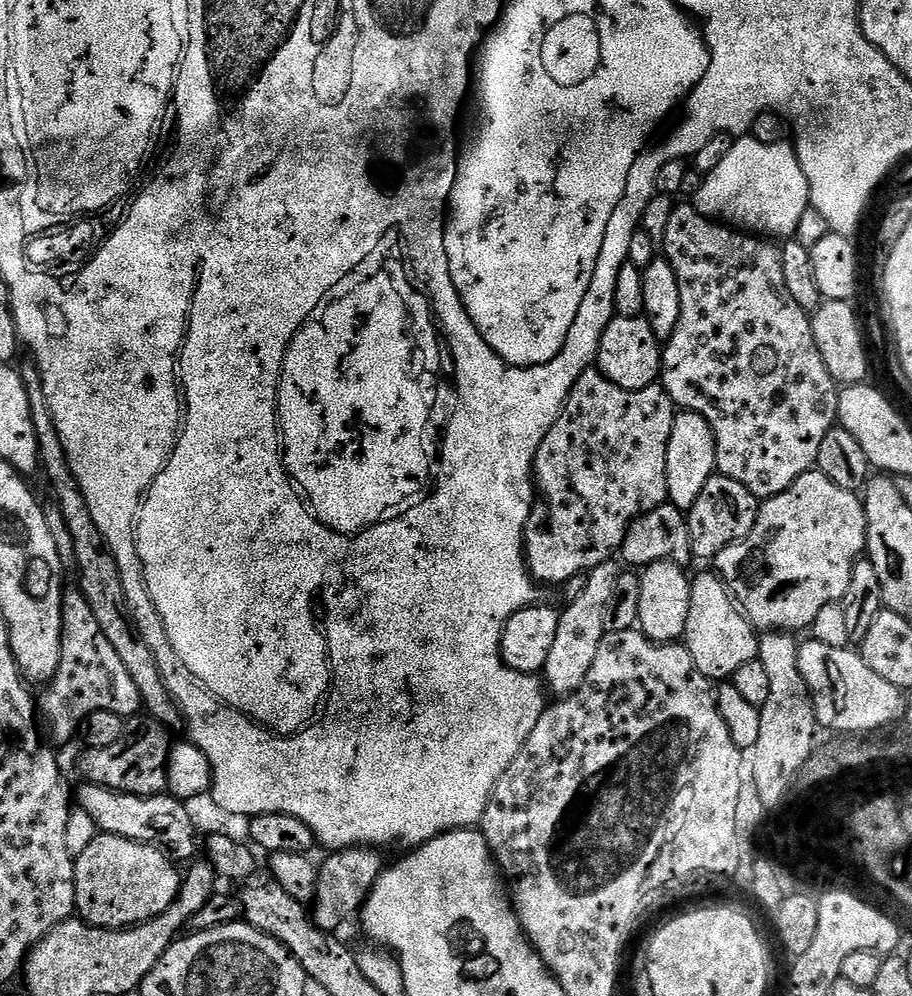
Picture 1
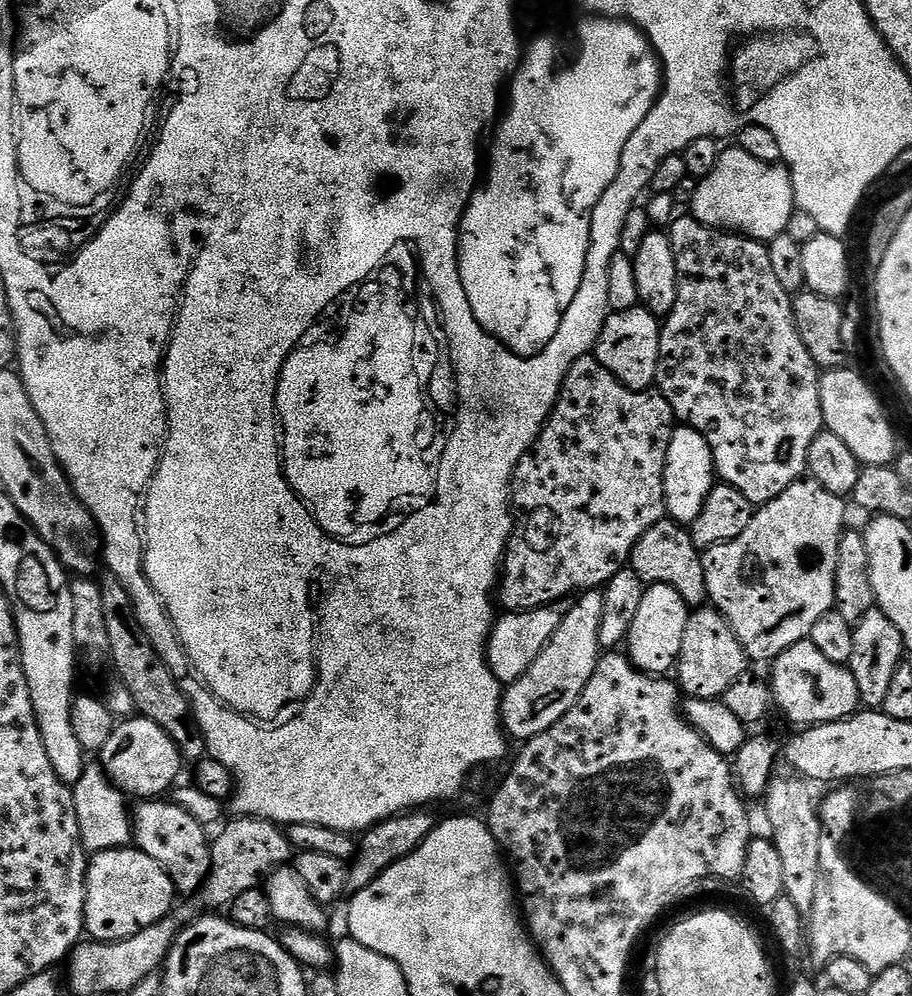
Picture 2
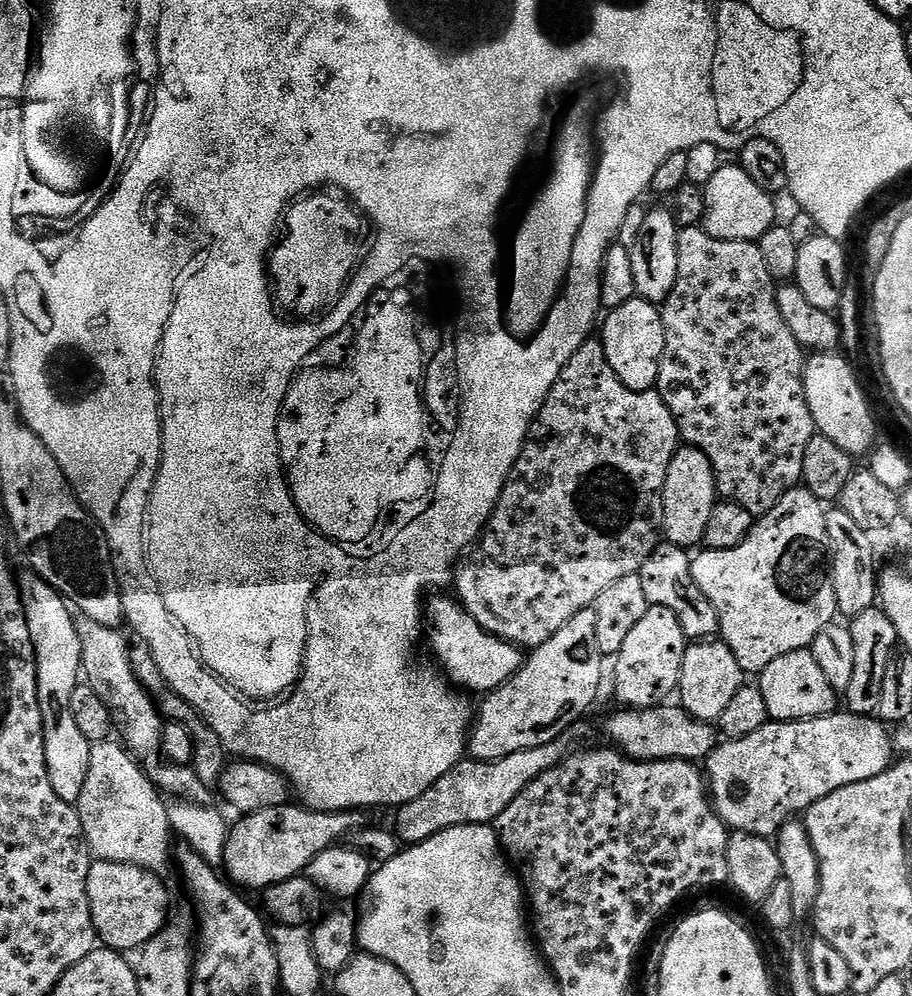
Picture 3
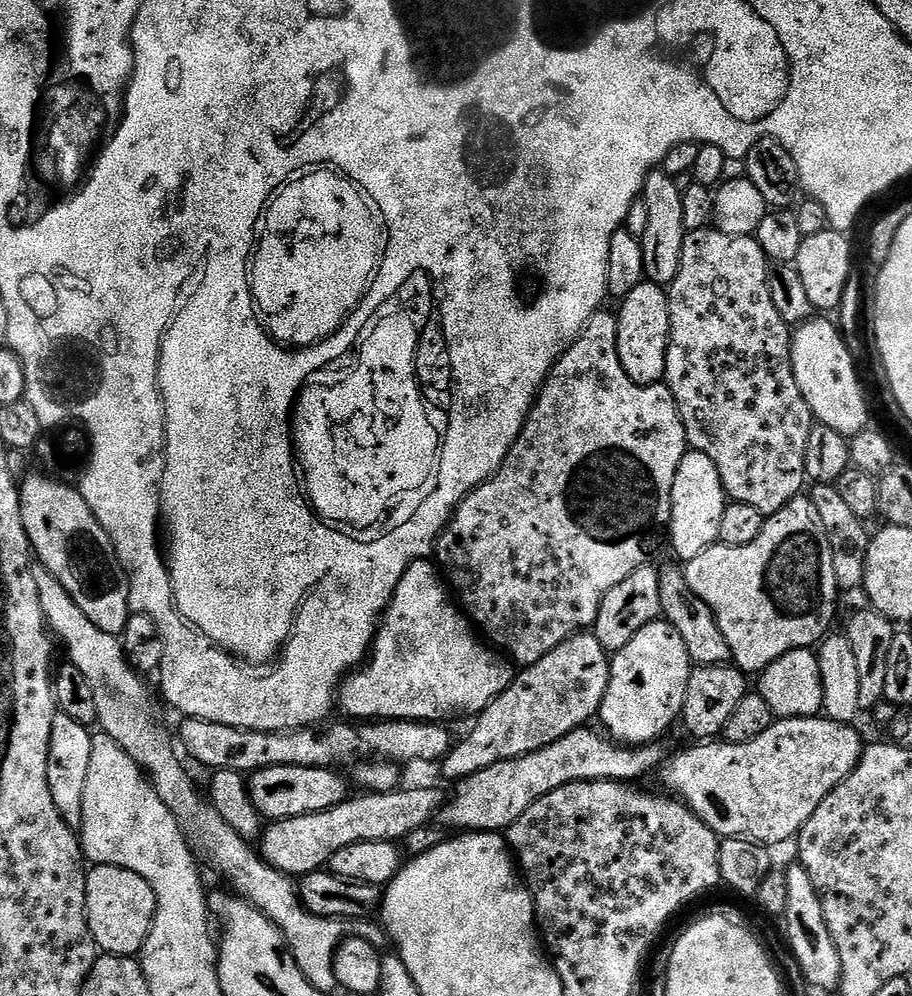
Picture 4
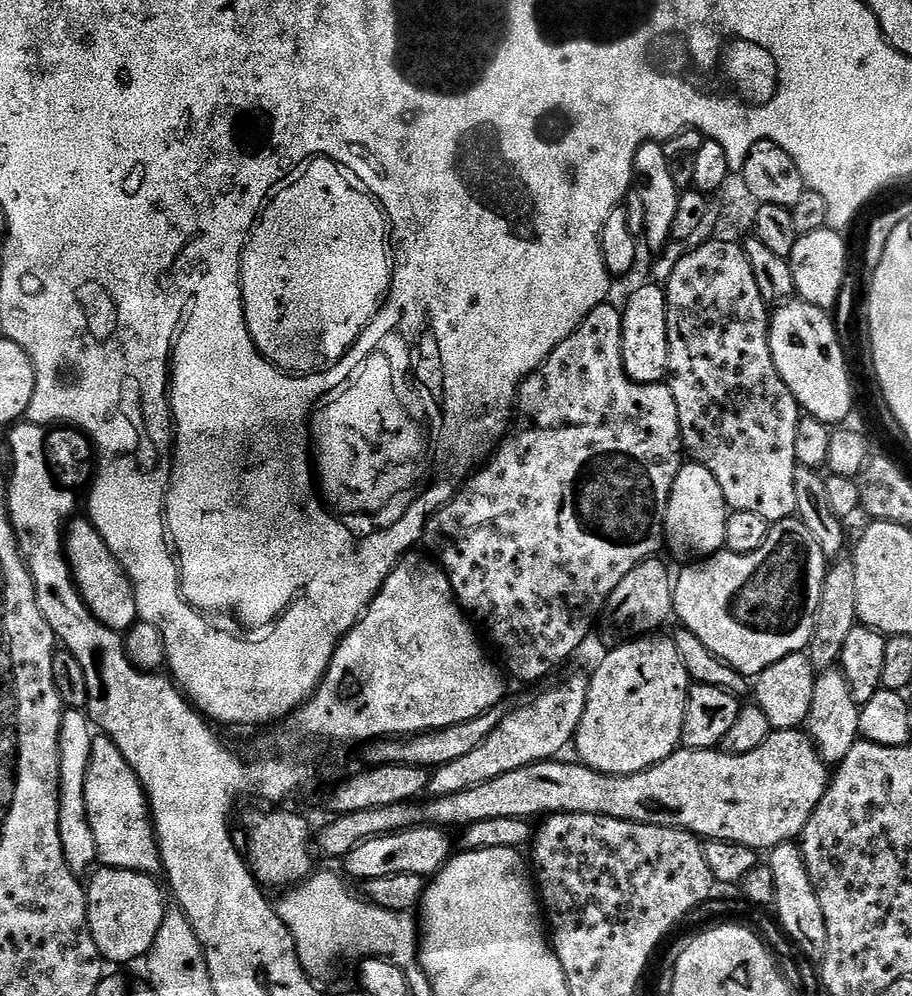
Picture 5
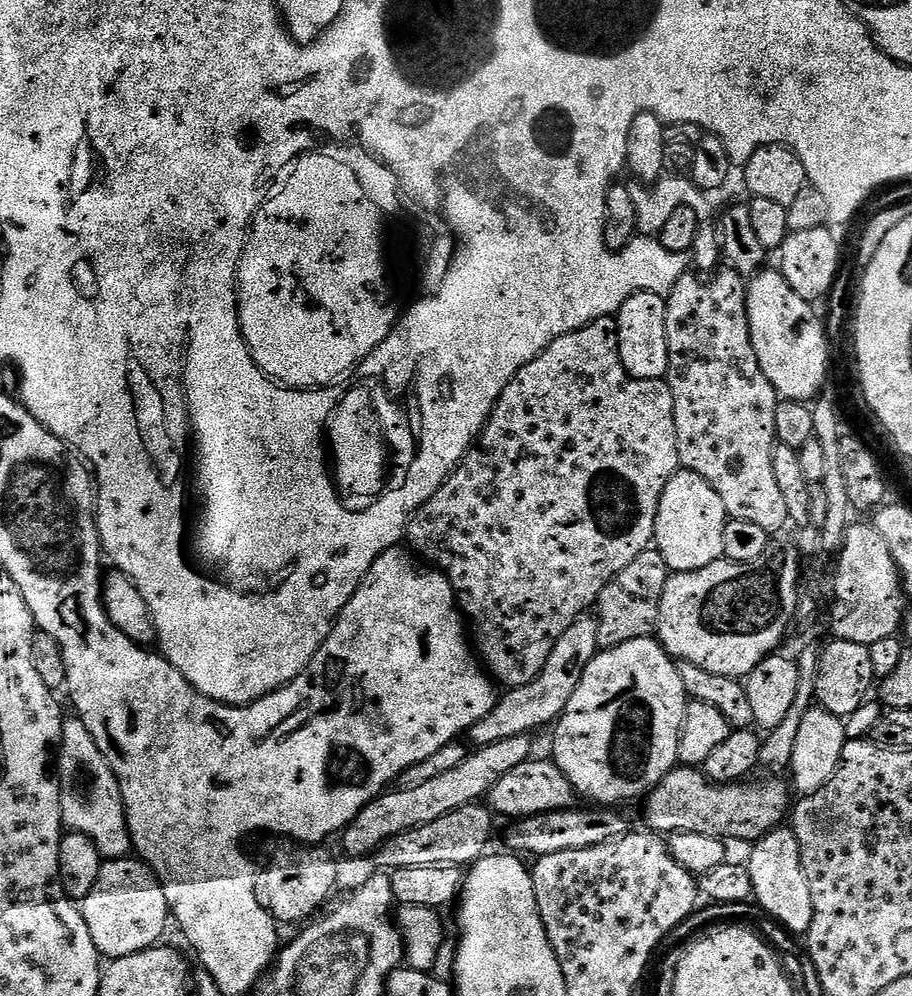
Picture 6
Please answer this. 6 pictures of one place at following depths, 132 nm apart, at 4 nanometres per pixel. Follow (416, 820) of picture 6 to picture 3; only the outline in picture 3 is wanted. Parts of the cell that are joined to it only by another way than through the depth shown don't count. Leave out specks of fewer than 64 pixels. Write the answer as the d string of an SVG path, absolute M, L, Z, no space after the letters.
M595 607L582 610L578 614L574 614L574 618L570 618L570 622L566 622L566 626L562 626L562 630L558 630L554 634L554 638L550 638L546 642L542 642L542 646L531 649L527 653L524 665L518 669L514 675L508 679L501 688L496 689L495 692L487 693L483 697L484 700L478 704L478 711L474 716L474 723L470 729L468 738L468 746L466 749L467 755L474 760L497 760L498 758L506 758L506 754L518 754L518 750L530 750L534 746L546 746L546 742L554 742L561 739L565 735L564 731L571 726L575 720L580 720L588 712L588 707L596 700L596 695L600 692L600 683L604 680L604 664L606 658L598 650L598 618L596 617Z

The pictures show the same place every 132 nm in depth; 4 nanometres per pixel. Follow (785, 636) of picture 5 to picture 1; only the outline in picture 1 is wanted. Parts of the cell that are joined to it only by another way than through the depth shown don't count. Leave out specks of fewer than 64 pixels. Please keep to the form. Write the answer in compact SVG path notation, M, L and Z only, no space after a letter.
M813 470L802 474L782 494L771 496L770 499L763 501L760 504L760 513L756 515L754 530L750 530L750 534L746 539L734 542L730 546L726 546L726 550L719 552L714 561L714 568L722 577L724 583L728 585L728 591L732 593L736 603L740 605L753 628L764 632L786 631L796 634L799 633L799 628L804 628L804 630L811 629L814 618L818 618L818 610L822 610L822 606L830 606L843 601L846 590L850 590L850 578L856 561L865 555L867 546L868 523L864 513L863 499L857 493L830 482L830 478L826 478L826 474L822 474L819 470Z

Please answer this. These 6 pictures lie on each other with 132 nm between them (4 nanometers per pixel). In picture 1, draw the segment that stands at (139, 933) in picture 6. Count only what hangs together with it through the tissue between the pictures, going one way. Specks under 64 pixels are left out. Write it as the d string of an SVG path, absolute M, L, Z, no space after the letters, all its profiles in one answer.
M97 834L94 842L90 842L90 846L86 846L86 850L82 850L82 854L75 857L75 862L76 912L79 919L94 925L95 928L119 930L152 920L172 905L180 889L181 869L176 869L177 865L154 844L139 844L137 840L130 838Z

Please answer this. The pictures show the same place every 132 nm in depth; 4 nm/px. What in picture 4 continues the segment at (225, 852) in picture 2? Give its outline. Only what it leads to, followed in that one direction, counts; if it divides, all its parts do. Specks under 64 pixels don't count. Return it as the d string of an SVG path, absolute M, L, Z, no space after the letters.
M397 786L389 792L365 791L360 794L364 796L353 795L325 812L271 821L263 829L258 852L270 867L299 878L321 871L338 850L354 846L354 842L403 842L406 834L414 834L418 826L433 823L446 803L446 796L436 788L404 787Z

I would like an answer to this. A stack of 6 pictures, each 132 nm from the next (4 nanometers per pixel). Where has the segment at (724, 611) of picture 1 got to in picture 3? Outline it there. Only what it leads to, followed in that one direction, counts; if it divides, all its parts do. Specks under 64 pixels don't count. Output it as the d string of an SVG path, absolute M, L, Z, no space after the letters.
M720 638L697 640L689 643L684 651L678 703L694 718L716 722L719 721L722 710L726 710L734 694L738 694L738 690L745 683L746 673L742 670L742 666L738 666L738 658L734 658L734 650L729 644Z

